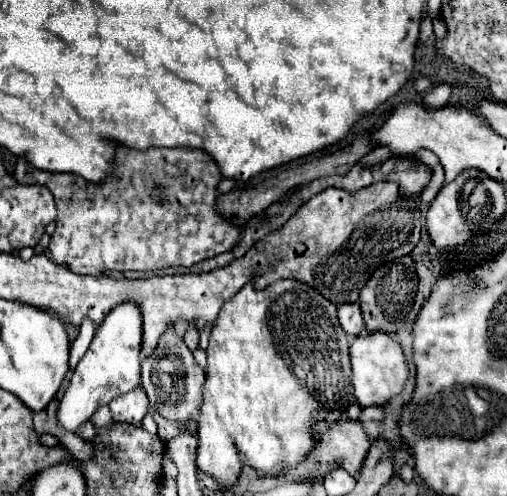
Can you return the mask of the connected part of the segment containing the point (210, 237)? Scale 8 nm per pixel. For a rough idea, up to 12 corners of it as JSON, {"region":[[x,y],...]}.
{"region":[[123,144],[99,182],[31,168],[77,274],[231,252],[205,150]]}

